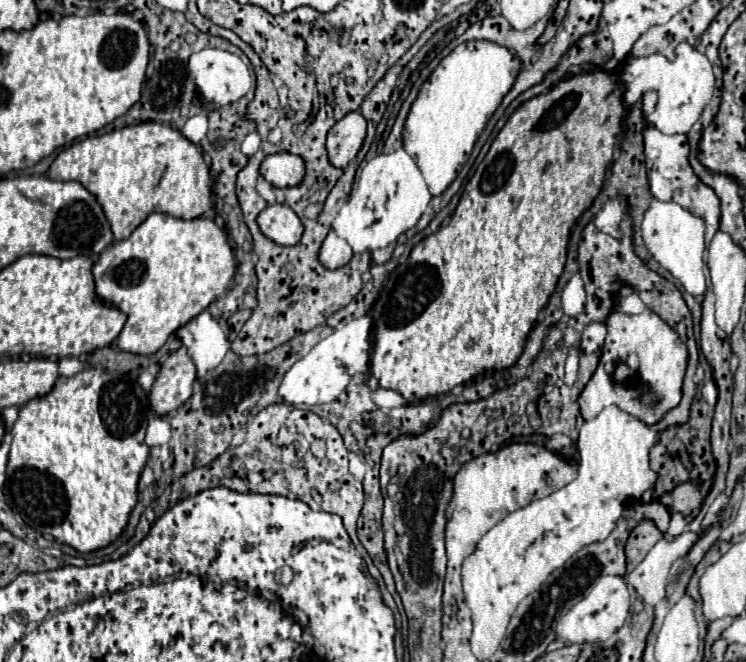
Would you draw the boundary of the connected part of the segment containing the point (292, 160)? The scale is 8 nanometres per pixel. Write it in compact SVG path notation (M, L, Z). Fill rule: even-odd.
M276 152L262 160L260 174L266 182L278 188L296 186L304 178L304 160L288 152Z

